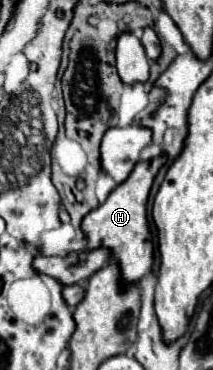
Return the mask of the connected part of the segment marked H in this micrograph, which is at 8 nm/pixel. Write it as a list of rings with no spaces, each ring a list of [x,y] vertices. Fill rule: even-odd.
[[[164,154],[146,162],[138,162],[132,174],[122,184],[118,184],[116,190],[110,192],[106,202],[100,204],[96,210],[92,210],[82,222],[82,230],[88,236],[88,248],[90,250],[100,246],[110,248],[114,254],[114,260],[120,264],[124,282],[138,282],[152,268],[154,246],[152,246],[152,232],[146,216],[146,202],[148,202],[154,176],[164,162],[166,162]]]

